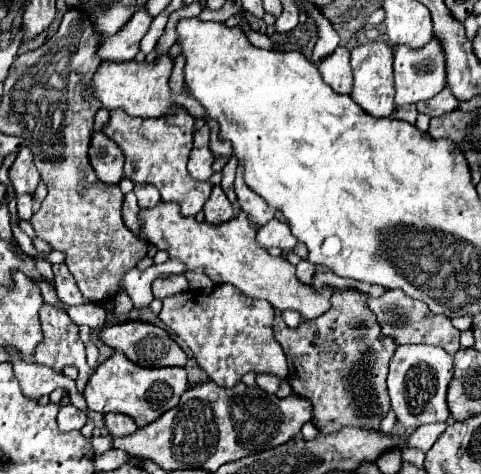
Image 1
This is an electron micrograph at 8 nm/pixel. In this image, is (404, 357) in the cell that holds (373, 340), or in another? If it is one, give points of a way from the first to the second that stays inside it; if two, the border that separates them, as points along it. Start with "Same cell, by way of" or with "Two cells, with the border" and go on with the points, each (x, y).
Two cells, with the border (391, 408), (386, 381), (389, 373), (391, 358), (392, 355), (394, 355), (394, 353), (396, 352), (397, 346)

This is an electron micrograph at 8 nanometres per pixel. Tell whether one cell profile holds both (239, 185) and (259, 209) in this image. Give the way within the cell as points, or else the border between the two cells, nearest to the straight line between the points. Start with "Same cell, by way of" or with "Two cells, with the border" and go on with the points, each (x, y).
Same cell, by way of (255, 202)

